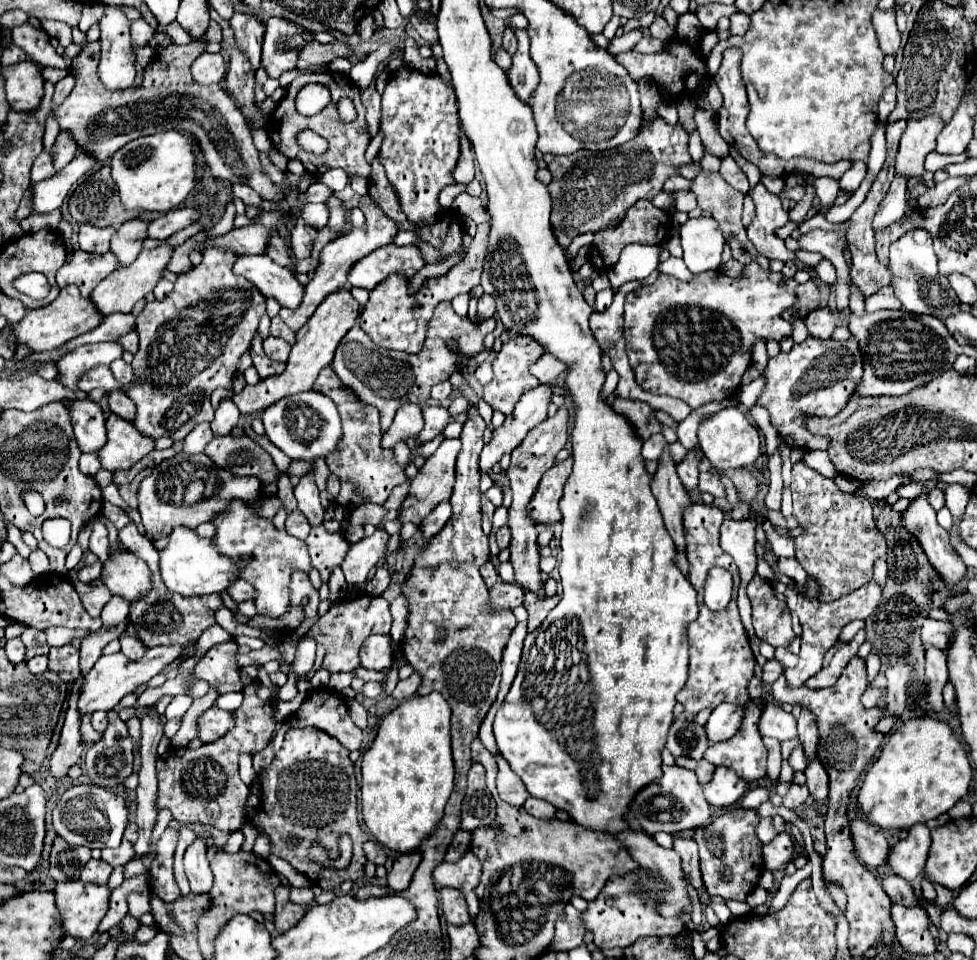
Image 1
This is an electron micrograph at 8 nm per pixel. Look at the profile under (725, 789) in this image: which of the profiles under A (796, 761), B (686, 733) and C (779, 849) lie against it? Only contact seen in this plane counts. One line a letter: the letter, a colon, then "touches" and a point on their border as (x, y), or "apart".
A: apart
B: apart
C: apart

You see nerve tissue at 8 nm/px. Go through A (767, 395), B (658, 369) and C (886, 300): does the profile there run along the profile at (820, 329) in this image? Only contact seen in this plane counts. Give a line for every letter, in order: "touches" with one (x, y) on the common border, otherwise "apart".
A: touches (818, 337)
B: touches (812, 312)
C: apart

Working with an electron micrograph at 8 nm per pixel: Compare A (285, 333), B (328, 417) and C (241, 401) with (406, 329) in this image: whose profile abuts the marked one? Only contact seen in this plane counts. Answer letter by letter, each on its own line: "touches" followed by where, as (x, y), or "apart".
A: apart
B: apart
C: touches (359, 315)

